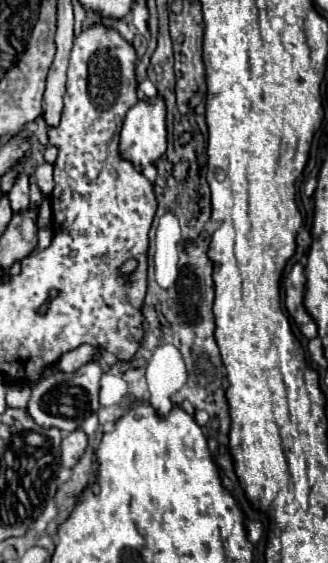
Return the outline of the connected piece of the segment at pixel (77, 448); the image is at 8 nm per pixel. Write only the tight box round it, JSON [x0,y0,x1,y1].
[61,428,87,468]

